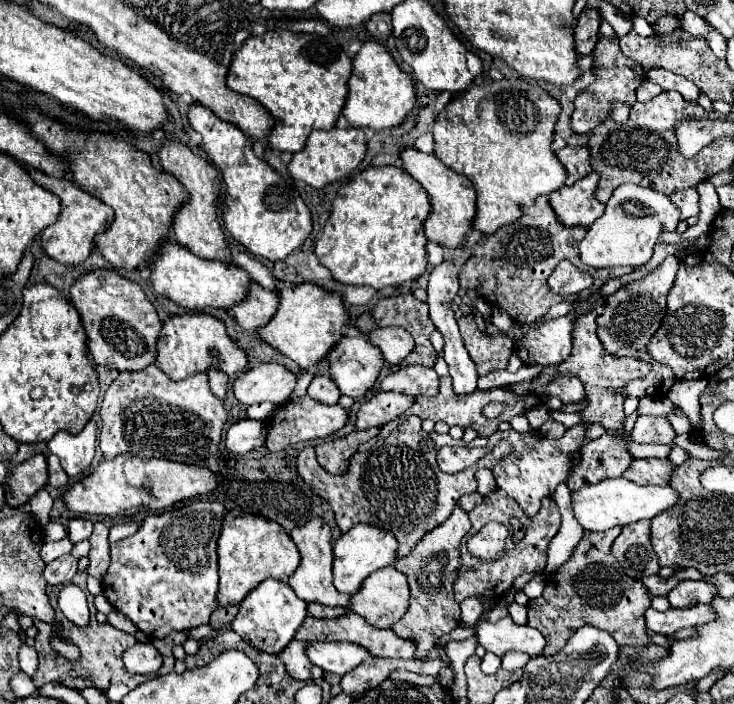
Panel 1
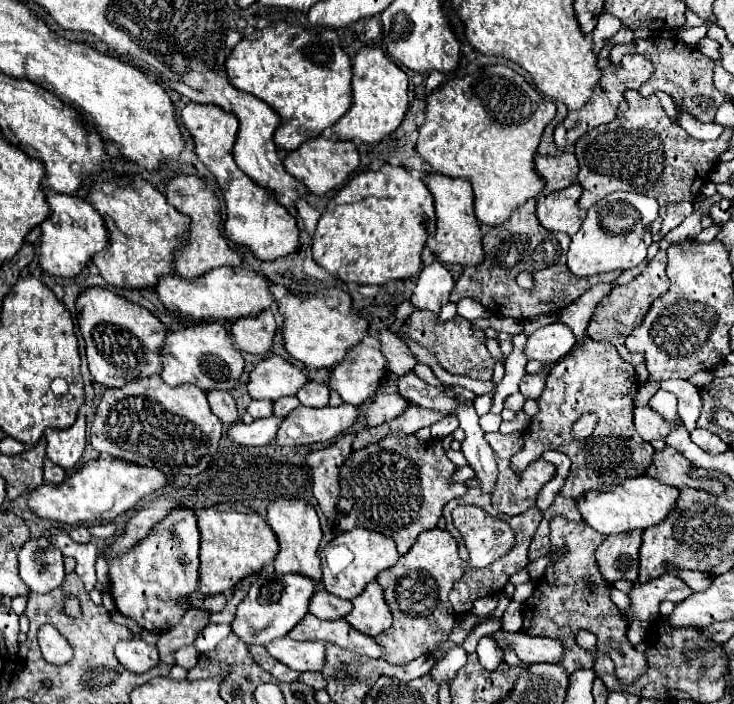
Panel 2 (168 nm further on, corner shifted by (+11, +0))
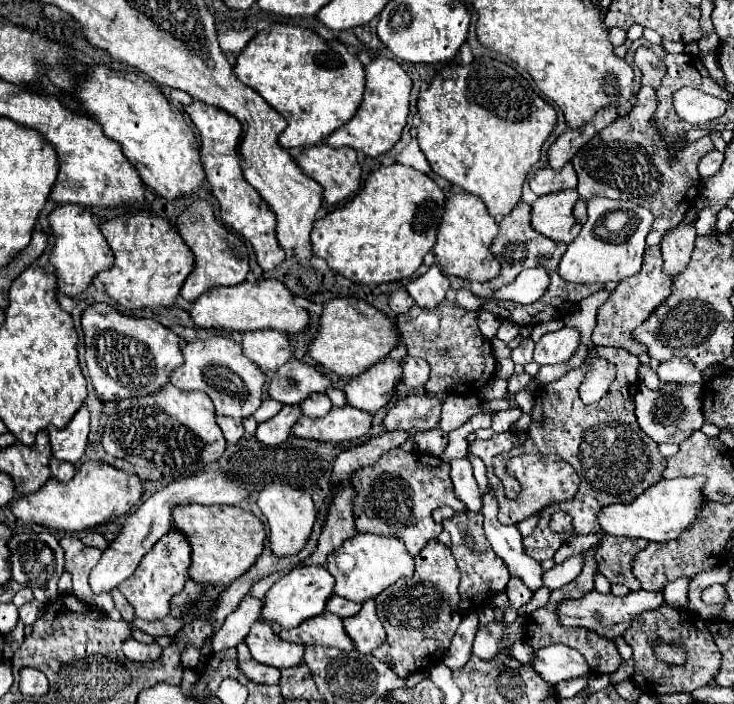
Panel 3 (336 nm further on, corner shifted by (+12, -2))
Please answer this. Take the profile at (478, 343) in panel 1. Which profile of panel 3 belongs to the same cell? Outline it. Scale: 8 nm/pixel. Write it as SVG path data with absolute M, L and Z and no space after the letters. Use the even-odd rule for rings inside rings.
M446 298L434 310L412 306L408 312L396 318L396 326L402 334L402 342L408 348L408 356L424 358L430 364L432 376L426 390L432 394L478 392L478 388L488 382L488 372L496 370L490 340L486 340L478 330L478 314L458 306L454 300Z

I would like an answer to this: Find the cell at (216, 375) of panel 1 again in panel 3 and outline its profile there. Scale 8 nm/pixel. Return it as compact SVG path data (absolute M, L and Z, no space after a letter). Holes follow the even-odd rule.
M218 416L218 426L224 432L224 438L230 444L236 444L242 436L244 436L244 426L240 418L226 418L226 416Z

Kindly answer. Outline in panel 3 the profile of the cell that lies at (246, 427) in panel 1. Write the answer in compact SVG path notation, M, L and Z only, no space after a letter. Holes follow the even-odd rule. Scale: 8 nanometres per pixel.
M284 406L274 418L258 424L256 438L262 444L268 444L268 446L276 446L276 444L286 442L288 436L290 436L292 426L300 418L300 414L302 414L300 406Z

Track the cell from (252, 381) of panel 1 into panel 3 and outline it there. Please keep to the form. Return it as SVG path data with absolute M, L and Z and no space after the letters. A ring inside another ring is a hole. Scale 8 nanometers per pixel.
M294 358L274 372L268 394L282 404L300 404L304 398L308 398L308 394L326 392L330 384L332 382L328 376Z

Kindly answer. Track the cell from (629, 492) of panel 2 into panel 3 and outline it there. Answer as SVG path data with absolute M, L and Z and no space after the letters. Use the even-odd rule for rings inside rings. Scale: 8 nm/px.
M704 476L660 480L638 498L634 498L630 504L610 504L602 508L602 512L598 514L598 522L602 530L612 536L644 538L648 542L670 542L698 520L700 506L706 500L706 496L702 494L704 482Z

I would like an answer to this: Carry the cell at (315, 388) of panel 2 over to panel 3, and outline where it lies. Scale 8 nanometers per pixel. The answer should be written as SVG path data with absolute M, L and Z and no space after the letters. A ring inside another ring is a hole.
M310 394L302 404L302 414L308 418L320 418L330 412L332 402L326 394Z

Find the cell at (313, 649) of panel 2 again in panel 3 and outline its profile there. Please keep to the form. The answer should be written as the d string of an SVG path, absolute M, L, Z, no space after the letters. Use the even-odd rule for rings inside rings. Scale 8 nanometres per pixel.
M256 620L252 624L250 634L246 636L246 646L252 654L252 658L260 664L274 666L274 668L290 668L302 662L304 648L298 644L288 644L280 640L268 622Z

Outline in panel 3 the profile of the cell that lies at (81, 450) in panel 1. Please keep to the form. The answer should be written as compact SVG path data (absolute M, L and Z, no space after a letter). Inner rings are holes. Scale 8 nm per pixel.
M86 404L80 406L80 410L74 414L74 418L68 422L66 428L48 426L48 432L50 432L52 456L66 462L78 462L86 452L90 434L90 412Z

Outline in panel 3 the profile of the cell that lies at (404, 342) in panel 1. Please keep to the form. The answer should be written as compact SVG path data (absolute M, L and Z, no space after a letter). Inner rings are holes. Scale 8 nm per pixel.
M406 358L402 362L404 368L404 384L408 388L424 388L428 378L430 378L430 366L424 360L416 360L416 358Z

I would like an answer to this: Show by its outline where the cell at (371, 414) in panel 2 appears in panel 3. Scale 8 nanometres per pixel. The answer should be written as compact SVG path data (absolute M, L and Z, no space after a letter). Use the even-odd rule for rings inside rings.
M412 394L402 398L384 418L386 430L418 430L426 432L438 428L440 422L442 400L438 396L428 394Z

